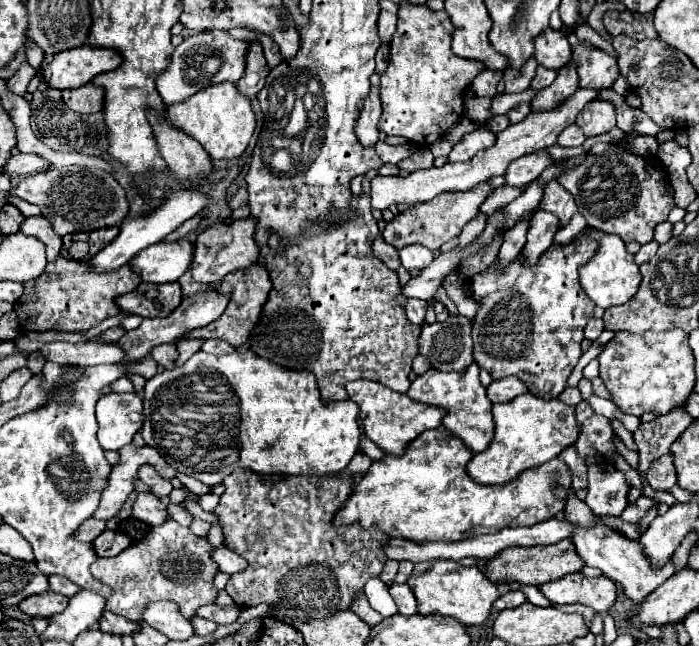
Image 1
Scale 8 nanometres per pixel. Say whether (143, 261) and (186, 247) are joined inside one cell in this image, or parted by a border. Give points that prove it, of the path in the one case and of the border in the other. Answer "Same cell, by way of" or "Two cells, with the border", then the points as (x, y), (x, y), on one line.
Same cell, by way of (164, 264)

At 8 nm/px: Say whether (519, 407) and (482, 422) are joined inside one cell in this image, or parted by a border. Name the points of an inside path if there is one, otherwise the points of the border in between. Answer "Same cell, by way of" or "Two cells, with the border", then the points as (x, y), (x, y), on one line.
Two cells, with the border (474, 455), (487, 450), (494, 437), (494, 419), (491, 413), (493, 403)

